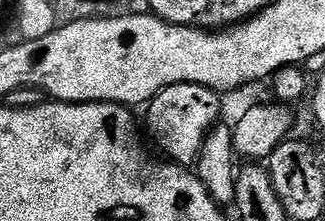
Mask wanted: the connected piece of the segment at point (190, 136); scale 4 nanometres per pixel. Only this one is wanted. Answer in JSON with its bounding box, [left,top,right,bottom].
[143,83,222,167]

